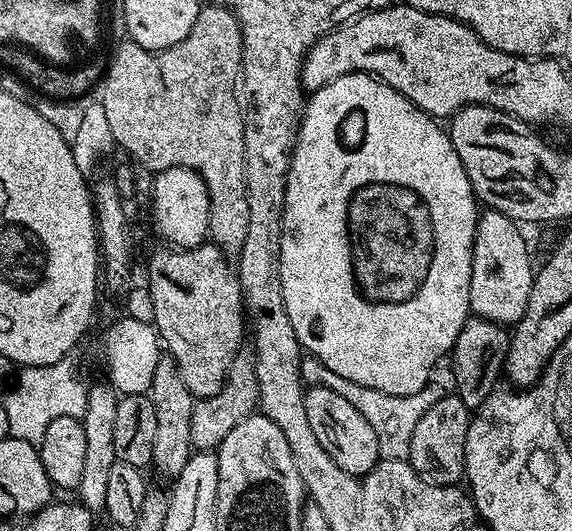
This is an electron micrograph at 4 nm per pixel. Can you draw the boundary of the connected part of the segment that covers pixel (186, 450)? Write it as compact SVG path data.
M161 354L158 358L158 366L155 367L155 376L153 381L151 381L151 386L147 393L150 402L155 406L155 423L157 423L158 428L155 430L155 450L153 451L153 462L152 467L154 469L158 468L163 475L169 476L168 478L175 478L179 474L179 470L183 470L183 466L187 466L187 458L193 455L195 449L193 443L191 442L191 410L193 409L194 396L191 394L191 390L187 390L187 382L183 382L183 374L179 374L179 366L173 360L172 356L168 354Z

